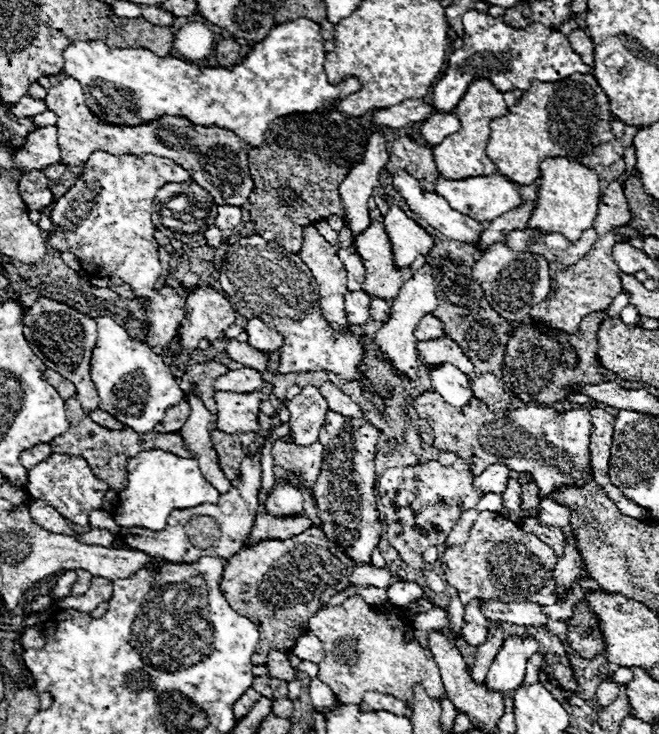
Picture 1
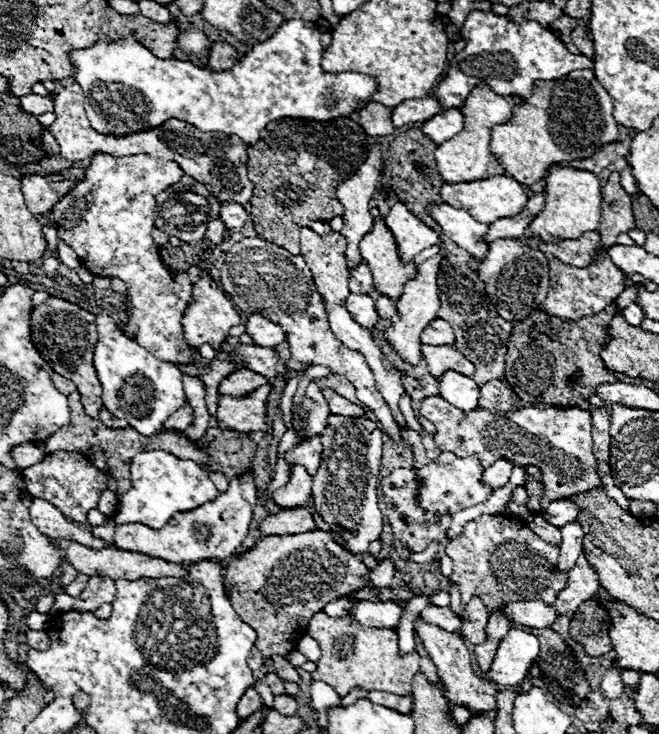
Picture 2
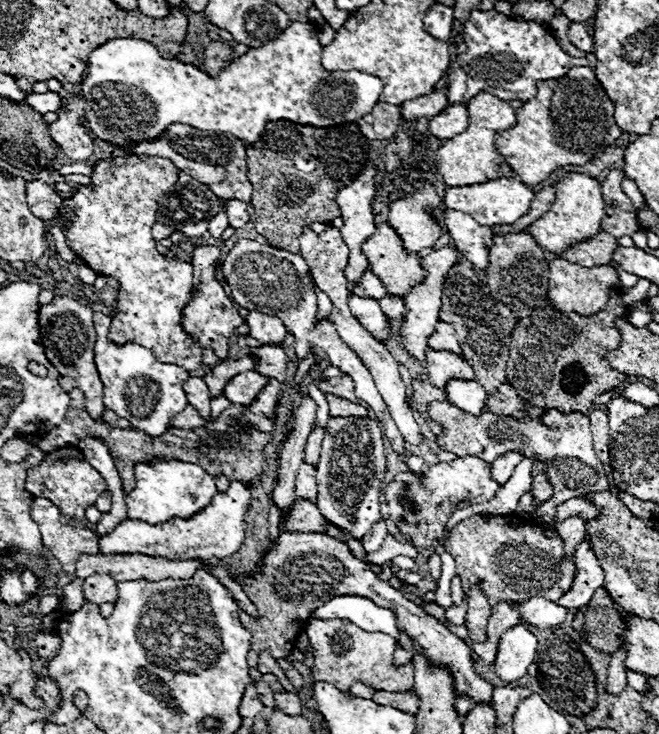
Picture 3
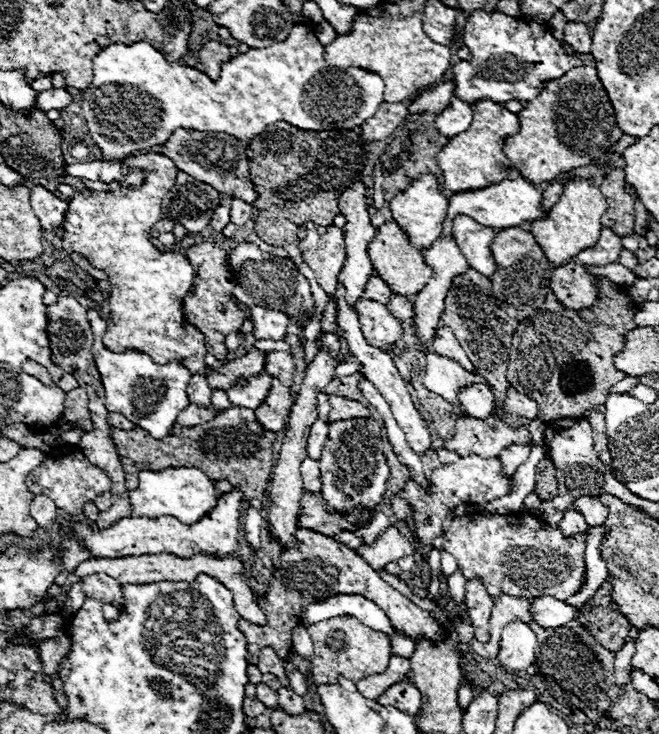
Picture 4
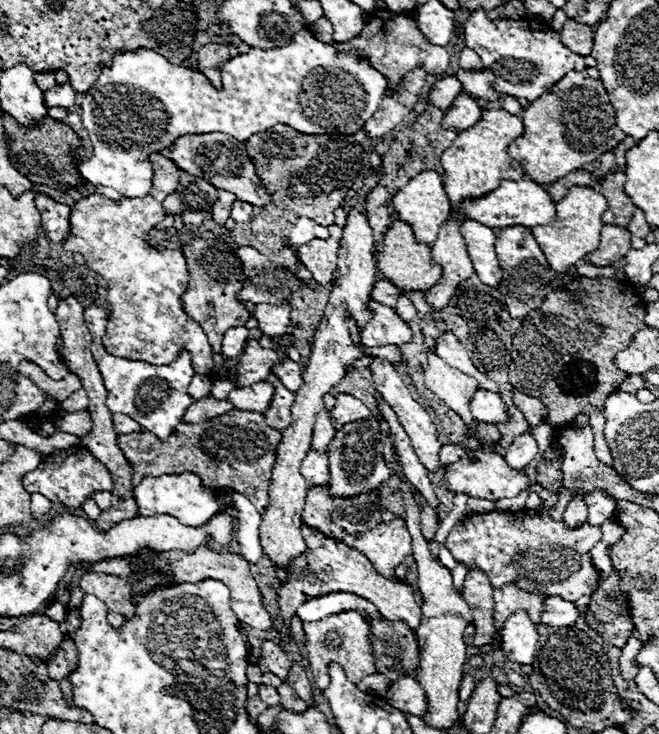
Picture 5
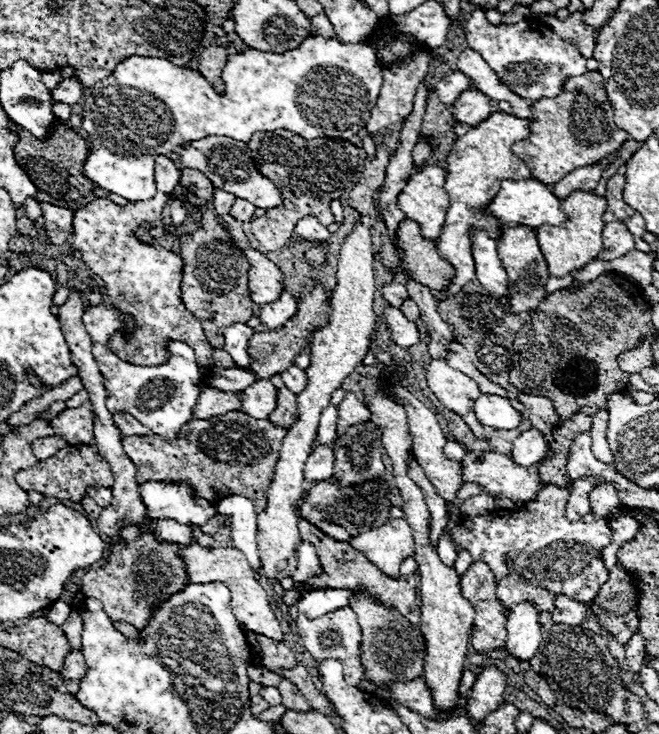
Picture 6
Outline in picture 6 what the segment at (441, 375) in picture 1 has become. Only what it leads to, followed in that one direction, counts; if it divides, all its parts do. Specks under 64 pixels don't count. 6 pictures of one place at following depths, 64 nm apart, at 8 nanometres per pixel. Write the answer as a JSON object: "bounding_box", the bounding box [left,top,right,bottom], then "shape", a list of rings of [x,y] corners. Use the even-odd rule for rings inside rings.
{"bounding_box":[474,394,520,428],"shape":[[[480,394],[474,402],[476,418],[490,428],[516,428],[520,424],[520,414],[508,404],[506,398],[494,394]]]}

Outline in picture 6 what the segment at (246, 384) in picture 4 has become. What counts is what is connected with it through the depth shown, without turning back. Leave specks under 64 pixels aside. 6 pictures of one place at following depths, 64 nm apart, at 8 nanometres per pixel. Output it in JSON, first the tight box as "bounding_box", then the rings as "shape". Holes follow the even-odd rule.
{"bounding_box":[240,380,276,418],"shape":[[[270,380],[254,382],[244,388],[240,394],[240,410],[254,418],[268,418],[268,414],[276,408],[276,388]]]}

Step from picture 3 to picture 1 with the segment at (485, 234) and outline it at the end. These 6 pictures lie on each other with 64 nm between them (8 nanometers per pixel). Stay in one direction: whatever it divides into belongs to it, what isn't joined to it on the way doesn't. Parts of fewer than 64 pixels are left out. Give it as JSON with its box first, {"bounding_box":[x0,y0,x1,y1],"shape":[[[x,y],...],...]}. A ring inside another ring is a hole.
{"bounding_box":[392,170,484,244],"shape":[[[396,170],[394,176],[392,176],[392,186],[400,192],[400,196],[402,196],[402,200],[408,204],[408,208],[410,208],[412,212],[416,212],[420,218],[424,218],[424,220],[426,220],[432,228],[436,228],[442,236],[446,236],[446,238],[450,238],[450,240],[460,240],[460,242],[474,242],[474,244],[478,244],[480,232],[484,230],[482,224],[476,222],[476,220],[472,220],[472,218],[466,216],[466,214],[460,214],[460,212],[452,210],[452,208],[448,206],[448,202],[446,202],[442,196],[438,196],[436,192],[426,192],[426,190],[420,186],[420,182],[418,182],[410,172],[406,172],[406,170]]]}

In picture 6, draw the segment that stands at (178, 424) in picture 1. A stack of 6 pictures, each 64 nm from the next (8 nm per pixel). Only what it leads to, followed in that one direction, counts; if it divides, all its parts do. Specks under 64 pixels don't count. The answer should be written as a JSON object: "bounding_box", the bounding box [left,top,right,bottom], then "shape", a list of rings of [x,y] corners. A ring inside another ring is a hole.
{"bounding_box":[194,388,240,420],"shape":[[[204,388],[198,404],[194,406],[194,420],[208,420],[218,414],[226,414],[240,408],[240,400],[232,392],[218,392],[214,388]]]}

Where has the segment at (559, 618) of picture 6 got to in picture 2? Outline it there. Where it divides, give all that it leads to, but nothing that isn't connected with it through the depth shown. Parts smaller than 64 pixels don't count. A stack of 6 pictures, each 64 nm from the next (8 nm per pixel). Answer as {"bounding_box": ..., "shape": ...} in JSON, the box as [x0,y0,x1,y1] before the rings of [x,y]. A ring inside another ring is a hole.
{"bounding_box":[500,600,558,628],"shape":[[[524,600],[524,602],[508,602],[502,604],[500,610],[510,618],[514,624],[530,626],[530,628],[548,628],[558,614],[552,610],[552,606],[542,604],[540,600]]]}

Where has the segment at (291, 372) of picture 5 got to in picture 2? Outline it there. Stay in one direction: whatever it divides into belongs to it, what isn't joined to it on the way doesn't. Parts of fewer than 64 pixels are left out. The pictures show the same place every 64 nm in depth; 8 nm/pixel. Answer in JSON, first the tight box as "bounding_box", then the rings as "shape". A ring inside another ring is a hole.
{"bounding_box":[234,344,278,378],"shape":[[[238,344],[234,350],[234,356],[238,356],[250,370],[274,378],[278,376],[276,364],[278,364],[278,354],[274,348],[262,348],[262,346],[252,346],[252,344]]]}

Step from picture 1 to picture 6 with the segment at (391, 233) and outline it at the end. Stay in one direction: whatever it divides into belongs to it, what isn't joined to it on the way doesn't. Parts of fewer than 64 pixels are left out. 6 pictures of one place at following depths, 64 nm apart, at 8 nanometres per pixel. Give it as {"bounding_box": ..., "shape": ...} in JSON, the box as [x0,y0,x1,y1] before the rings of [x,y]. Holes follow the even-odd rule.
{"bounding_box":[398,166,450,240],"shape":[[[426,166],[416,172],[398,194],[398,208],[406,218],[418,222],[420,234],[428,240],[440,236],[446,210],[450,206],[448,194],[444,192],[446,170],[440,166]]]}

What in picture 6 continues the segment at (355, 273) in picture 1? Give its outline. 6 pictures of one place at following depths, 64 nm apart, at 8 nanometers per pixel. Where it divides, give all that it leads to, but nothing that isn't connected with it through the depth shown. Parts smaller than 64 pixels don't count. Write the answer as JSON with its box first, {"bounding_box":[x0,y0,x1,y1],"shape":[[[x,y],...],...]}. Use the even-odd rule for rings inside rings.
{"bounding_box":[380,282,408,308],"shape":[[[388,282],[388,284],[382,286],[380,292],[382,292],[382,298],[384,298],[390,306],[394,306],[394,308],[400,308],[402,302],[408,298],[406,286],[400,284],[400,282]]]}

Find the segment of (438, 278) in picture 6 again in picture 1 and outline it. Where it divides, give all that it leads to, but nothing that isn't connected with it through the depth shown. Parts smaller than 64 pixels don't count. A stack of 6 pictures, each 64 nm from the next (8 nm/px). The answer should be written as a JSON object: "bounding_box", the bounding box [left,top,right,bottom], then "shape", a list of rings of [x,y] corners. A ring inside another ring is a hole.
{"bounding_box":[354,220,412,300],"shape":[[[372,220],[370,226],[362,234],[358,234],[354,246],[366,268],[366,282],[362,284],[362,290],[368,296],[394,300],[402,284],[412,278],[412,270],[394,268],[392,248],[384,226],[378,220]]]}

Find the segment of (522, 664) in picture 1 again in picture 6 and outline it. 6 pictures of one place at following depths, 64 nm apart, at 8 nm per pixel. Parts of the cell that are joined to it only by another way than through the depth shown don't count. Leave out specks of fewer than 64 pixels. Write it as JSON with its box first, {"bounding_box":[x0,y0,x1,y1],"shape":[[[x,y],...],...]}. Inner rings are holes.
{"bounding_box":[506,602,540,662],"shape":[[[530,602],[514,606],[506,622],[506,652],[518,660],[530,662],[540,646],[540,618],[538,610]]]}

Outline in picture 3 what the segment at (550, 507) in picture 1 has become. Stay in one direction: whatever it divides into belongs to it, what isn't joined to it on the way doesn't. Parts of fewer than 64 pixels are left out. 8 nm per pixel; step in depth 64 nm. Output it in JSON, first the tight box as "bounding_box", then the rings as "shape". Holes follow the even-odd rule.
{"bounding_box":[556,498,598,522],"shape":[[[570,498],[570,500],[566,500],[564,504],[558,506],[556,522],[566,520],[568,516],[582,516],[584,520],[590,520],[590,518],[596,518],[596,514],[598,514],[598,510],[588,500],[584,500],[584,498]]]}

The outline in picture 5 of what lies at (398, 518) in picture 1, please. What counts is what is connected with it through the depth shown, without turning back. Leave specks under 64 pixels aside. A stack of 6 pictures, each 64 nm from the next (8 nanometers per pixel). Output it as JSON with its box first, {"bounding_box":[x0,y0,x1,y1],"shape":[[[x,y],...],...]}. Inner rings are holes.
{"bounding_box":[416,452,528,542],"shape":[[[466,452],[458,462],[446,466],[442,474],[442,486],[456,494],[466,494],[470,498],[482,498],[482,500],[498,500],[506,496],[516,496],[528,486],[528,478],[522,474],[522,470],[512,470],[506,466],[506,460],[496,452]],[[420,492],[416,496],[416,500],[420,504],[420,530],[422,530],[422,536],[430,542],[436,536],[436,530],[438,530],[438,524],[440,524],[440,514],[438,514],[438,510],[434,510],[424,500],[424,496]]]}

